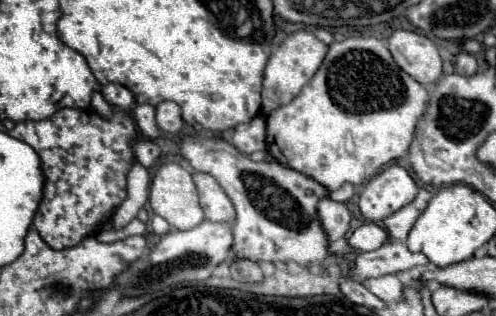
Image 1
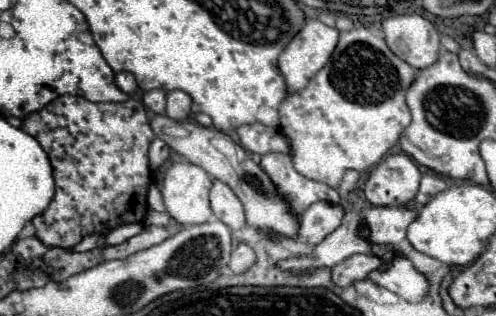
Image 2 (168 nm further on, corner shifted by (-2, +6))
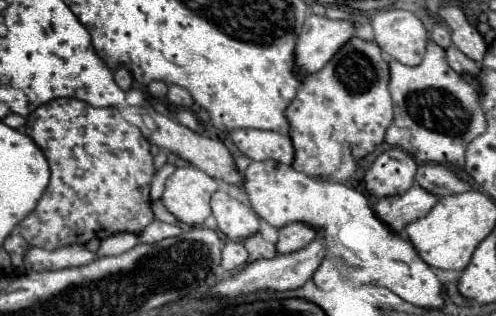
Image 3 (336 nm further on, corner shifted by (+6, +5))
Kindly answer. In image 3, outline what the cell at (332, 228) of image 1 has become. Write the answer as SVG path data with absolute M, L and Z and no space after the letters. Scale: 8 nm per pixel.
M290 223L288 227L280 229L280 237L276 243L278 253L292 253L316 239L316 231L312 227L304 227L304 223Z

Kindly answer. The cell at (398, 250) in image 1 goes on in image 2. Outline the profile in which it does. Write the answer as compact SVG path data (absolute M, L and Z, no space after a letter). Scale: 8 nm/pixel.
M354 254L332 268L332 282L336 286L350 286L356 280L364 280L370 272L382 266L382 258L374 254Z

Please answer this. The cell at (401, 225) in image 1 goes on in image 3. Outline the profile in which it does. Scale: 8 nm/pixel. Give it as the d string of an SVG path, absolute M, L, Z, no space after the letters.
M422 163L416 173L416 183L438 197L470 191L470 183L458 177L450 167L436 163Z

